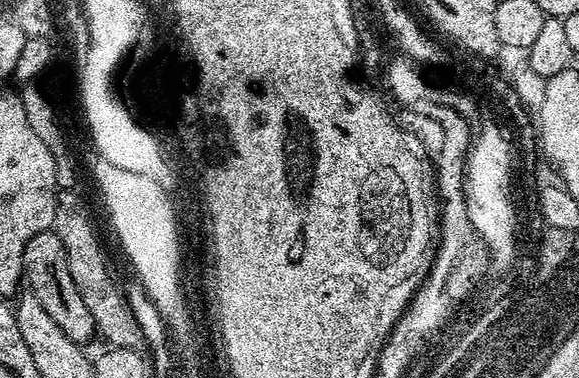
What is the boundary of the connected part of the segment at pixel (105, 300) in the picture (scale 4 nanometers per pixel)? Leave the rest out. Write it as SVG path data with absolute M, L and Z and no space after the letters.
M61 188L57 192L57 207L53 221L53 233L63 240L67 268L71 272L71 280L75 280L75 288L79 288L79 296L83 296L83 304L87 304L87 312L91 312L93 324L98 335L106 338L113 348L141 350L145 341L145 332L141 330L139 320L132 314L128 300L123 296L122 287L113 279L109 271L109 262L105 259L105 250L93 231L93 222L76 194L76 189Z

